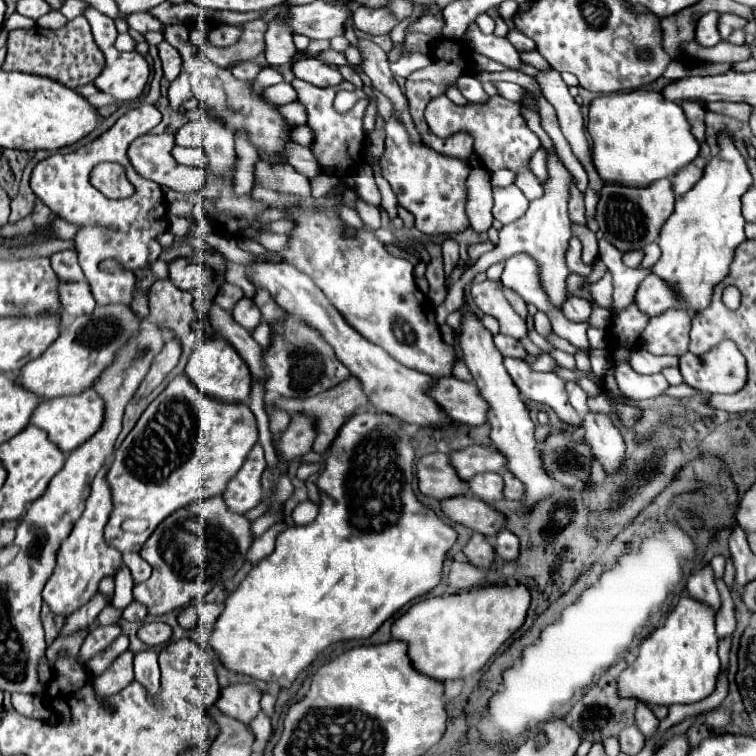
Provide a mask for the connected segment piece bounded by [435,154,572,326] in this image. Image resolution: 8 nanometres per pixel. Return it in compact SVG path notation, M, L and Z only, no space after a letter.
M548 154L548 174L550 174L550 178L544 184L544 196L538 198L538 200L532 200L528 210L524 212L524 216L520 220L516 220L514 224L504 226L500 230L500 244L492 252L482 254L478 258L478 262L468 268L461 278L449 288L444 302L435 308L436 322L439 326L446 323L446 318L450 313L462 307L464 287L473 280L477 273L486 271L492 264L502 262L502 258L510 258L514 254L528 254L530 258L536 260L540 286L548 294L550 304L554 308L562 310L562 304L570 296L568 284L566 284L566 280L570 276L570 270L566 266L564 256L566 256L566 250L568 250L568 242L572 238L572 234L570 234L570 218L568 218L568 198L570 198L568 188L570 188L572 174L562 164L562 160L558 156L552 156L552 154Z

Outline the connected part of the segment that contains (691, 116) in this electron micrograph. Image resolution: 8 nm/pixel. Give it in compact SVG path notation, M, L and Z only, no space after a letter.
M682 102L680 104L682 110L686 112L690 124L692 124L692 134L696 136L698 142L704 142L704 132L706 132L706 126L704 126L704 106L700 102Z

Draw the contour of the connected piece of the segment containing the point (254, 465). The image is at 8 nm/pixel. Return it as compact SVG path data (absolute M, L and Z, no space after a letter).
M256 444L244 466L238 470L238 474L228 482L228 488L224 492L224 500L228 508L234 512L248 512L262 500L262 472L266 468L264 462L264 450L260 444Z

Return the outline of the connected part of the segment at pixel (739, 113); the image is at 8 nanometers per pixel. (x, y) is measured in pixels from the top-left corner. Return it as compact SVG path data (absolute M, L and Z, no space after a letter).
M717 101L705 104L713 112L726 114L742 121L748 121L752 113L752 106L744 102Z

